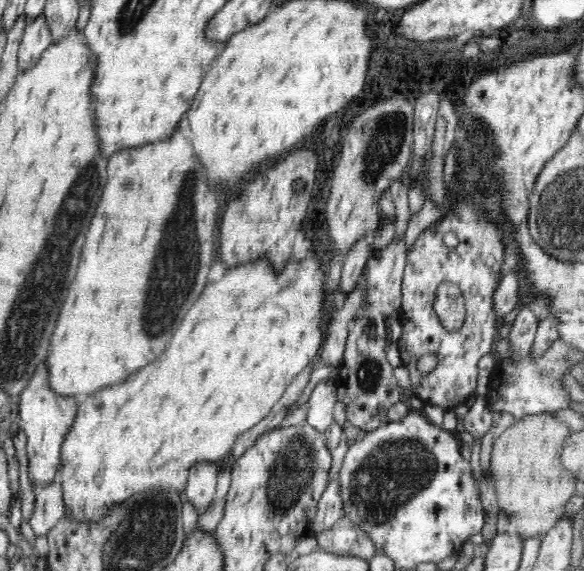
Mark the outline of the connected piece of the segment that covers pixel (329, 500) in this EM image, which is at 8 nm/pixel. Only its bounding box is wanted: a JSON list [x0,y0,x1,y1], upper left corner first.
[313,479,343,534]

